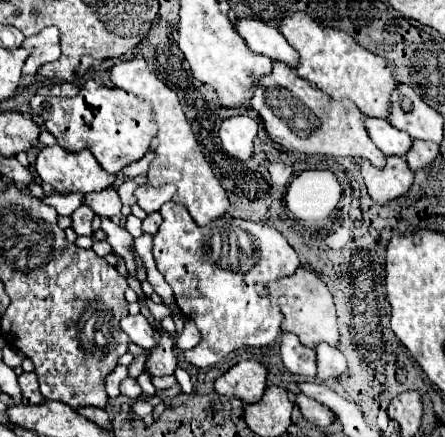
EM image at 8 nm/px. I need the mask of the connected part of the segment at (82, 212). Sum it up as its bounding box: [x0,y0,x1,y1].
[71,207,95,235]

